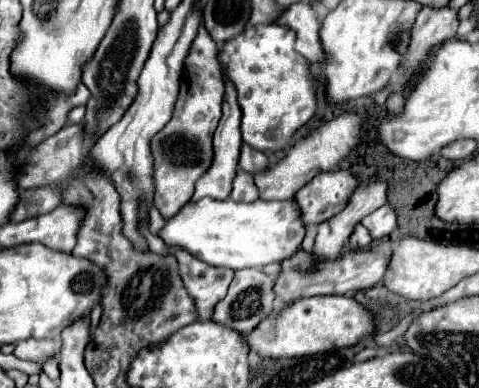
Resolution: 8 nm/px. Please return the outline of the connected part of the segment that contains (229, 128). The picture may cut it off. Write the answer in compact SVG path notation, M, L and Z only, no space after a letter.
M225 78L225 98L223 98L223 116L219 120L219 126L215 130L213 136L213 162L211 162L211 170L207 170L195 184L195 194L191 198L191 202L197 202L205 196L215 198L215 200L225 200L231 194L231 182L235 178L237 172L237 162L239 162L239 152L241 152L241 132L239 132L239 124L241 124L241 110L237 104L237 92L233 88L233 84Z

